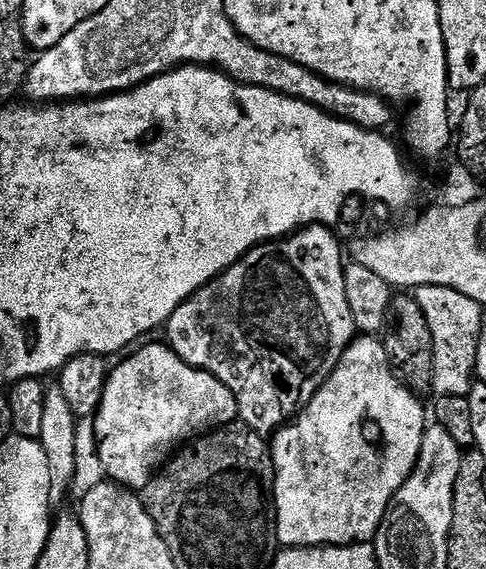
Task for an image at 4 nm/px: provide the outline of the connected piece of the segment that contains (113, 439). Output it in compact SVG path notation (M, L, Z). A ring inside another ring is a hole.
M151 342L140 353L122 361L110 372L100 403L96 406L96 451L100 454L105 476L133 493L145 487L185 440L191 441L207 432L213 426L211 423L219 417L220 407L216 404L216 391L212 386L214 380L211 375L198 371L195 367L186 366L166 345L157 347L155 342ZM112 395L124 395L124 399L116 400ZM116 410L141 411L142 414L148 415L148 419L104 419L108 411Z

